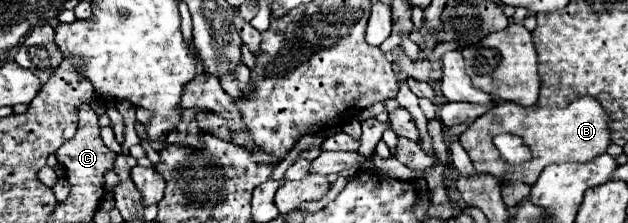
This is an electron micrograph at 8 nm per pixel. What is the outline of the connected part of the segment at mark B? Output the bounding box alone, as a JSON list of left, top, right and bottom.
[459,96,611,184]

